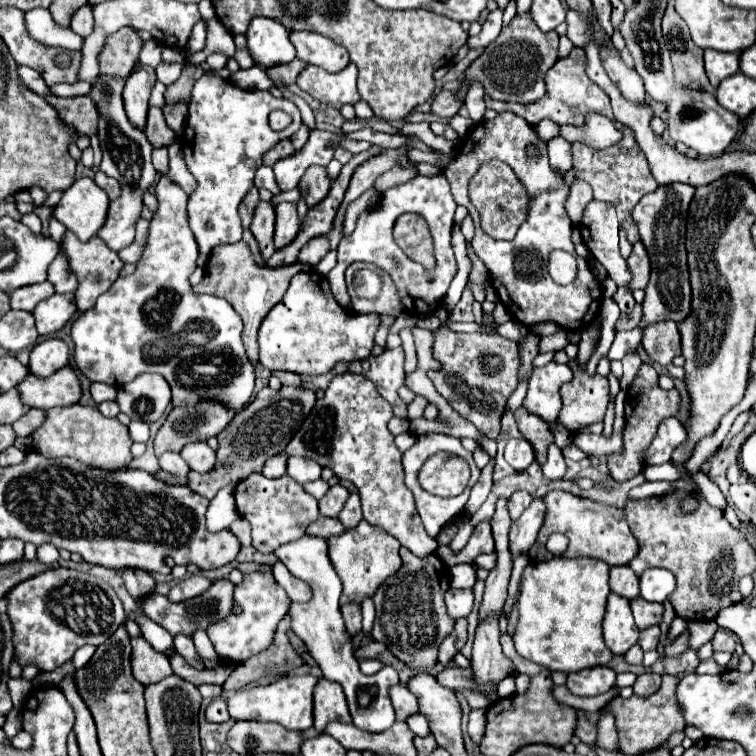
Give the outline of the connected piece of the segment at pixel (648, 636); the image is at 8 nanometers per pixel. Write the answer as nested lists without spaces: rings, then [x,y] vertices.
[[[650,626],[648,630],[640,632],[640,646],[644,652],[656,648],[658,642],[660,642],[660,628],[658,626]]]

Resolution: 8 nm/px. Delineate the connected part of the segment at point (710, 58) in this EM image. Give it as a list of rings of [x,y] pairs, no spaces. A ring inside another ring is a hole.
[[[706,50],[704,52],[706,62],[706,74],[710,78],[710,84],[716,88],[724,78],[734,76],[740,70],[740,56],[732,52],[718,52],[718,50]]]

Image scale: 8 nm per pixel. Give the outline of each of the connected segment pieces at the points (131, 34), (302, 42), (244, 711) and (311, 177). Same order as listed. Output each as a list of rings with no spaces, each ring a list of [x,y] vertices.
[[[122,28],[106,42],[106,48],[100,56],[100,74],[112,76],[128,76],[142,50],[144,40],[136,34],[134,28]]]
[[[290,32],[290,42],[294,44],[300,60],[306,60],[308,64],[320,66],[328,72],[340,72],[350,62],[348,50],[344,46],[338,46],[320,34]]]
[[[282,676],[268,686],[240,690],[228,698],[228,712],[234,720],[278,722],[288,730],[308,730],[312,726],[312,690],[318,684],[316,676]]]
[[[310,166],[306,170],[306,174],[302,176],[302,182],[308,188],[308,196],[306,196],[306,204],[318,204],[318,200],[330,190],[330,178],[324,166]]]

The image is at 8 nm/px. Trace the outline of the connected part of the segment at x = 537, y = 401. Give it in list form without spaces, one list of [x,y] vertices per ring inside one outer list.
[[[552,361],[542,368],[534,368],[532,378],[528,382],[528,394],[523,400],[525,408],[550,424],[554,444],[558,448],[566,448],[570,444],[570,432],[562,424],[558,424],[558,414],[562,408],[560,386],[570,380],[572,370],[566,364]]]

